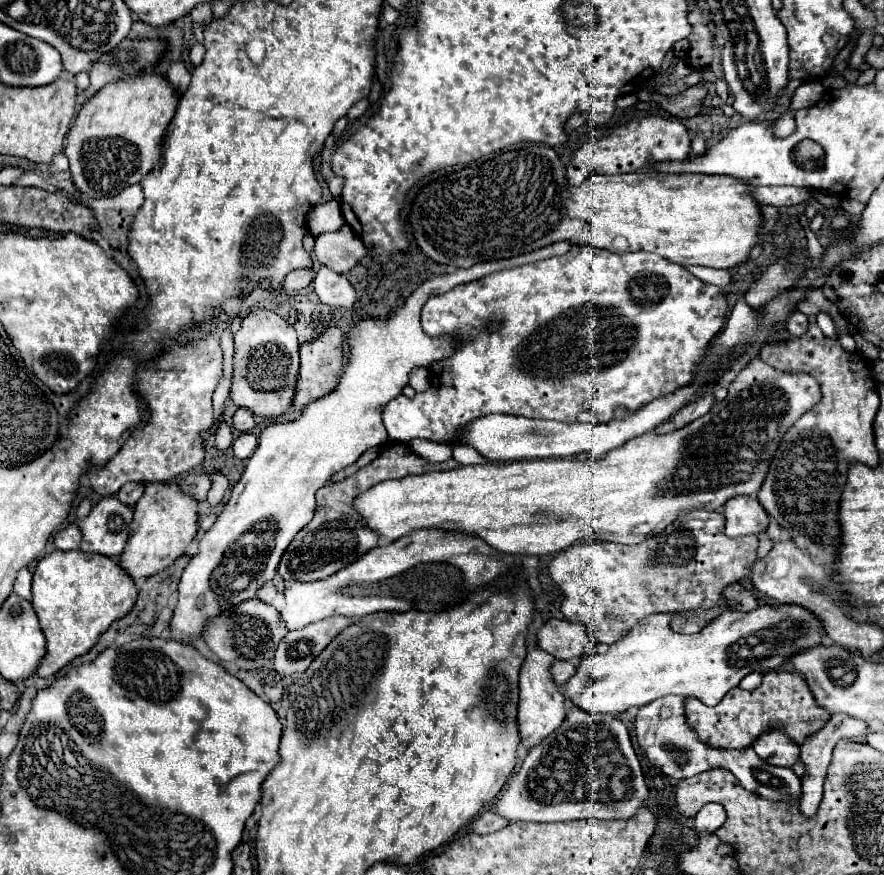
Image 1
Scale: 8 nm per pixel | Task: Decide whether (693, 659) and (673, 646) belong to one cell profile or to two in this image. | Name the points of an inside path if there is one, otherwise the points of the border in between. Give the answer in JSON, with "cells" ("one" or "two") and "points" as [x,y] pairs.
{"cells":"one","points":[[683,652]]}

